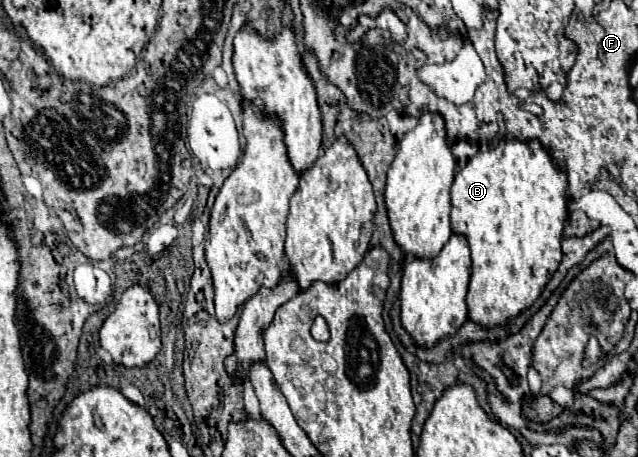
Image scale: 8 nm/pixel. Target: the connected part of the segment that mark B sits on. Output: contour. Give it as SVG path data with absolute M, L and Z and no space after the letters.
M501 140L491 150L479 150L455 176L451 188L451 228L463 232L471 248L471 284L467 294L469 320L481 326L503 324L527 310L541 294L561 262L561 236L567 220L567 172L539 140Z

